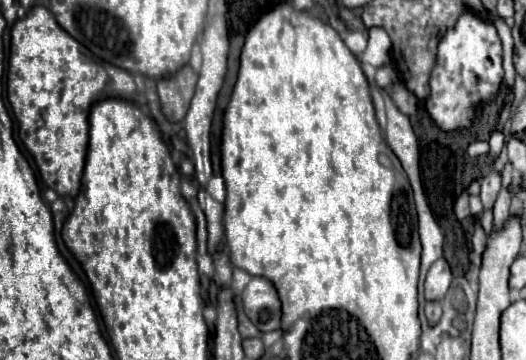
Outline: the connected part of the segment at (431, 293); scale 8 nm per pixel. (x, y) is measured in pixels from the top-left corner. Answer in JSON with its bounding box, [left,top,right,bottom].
[424,258,452,300]

